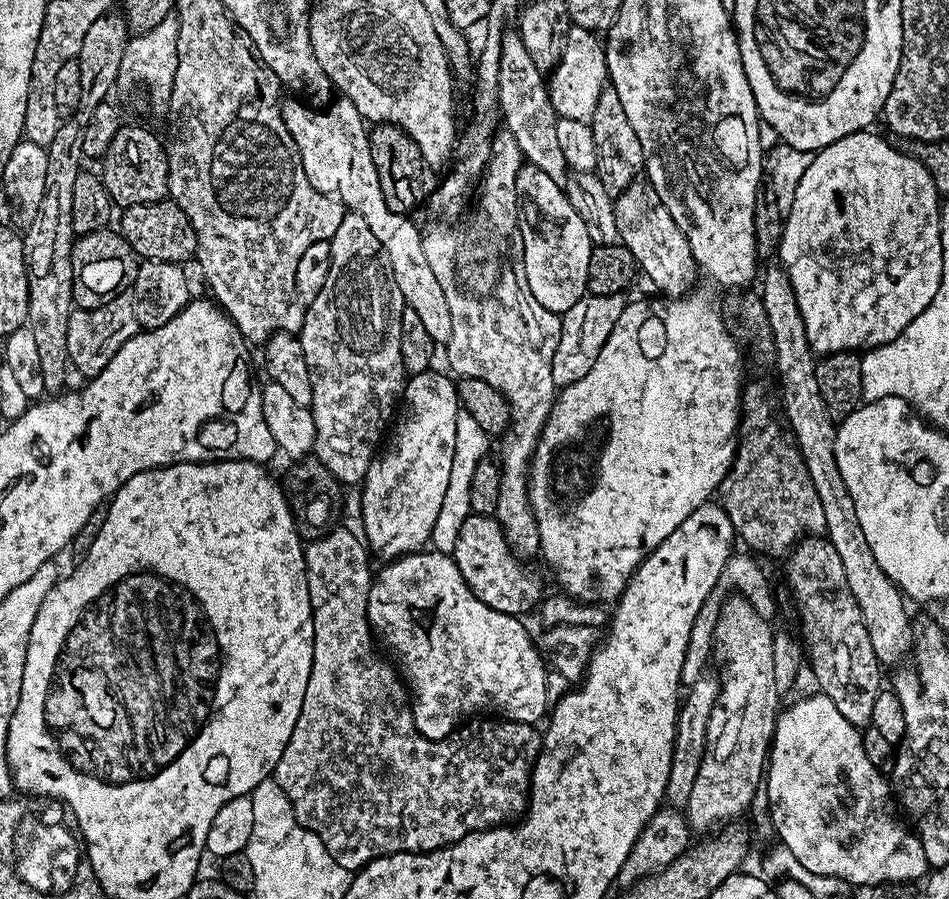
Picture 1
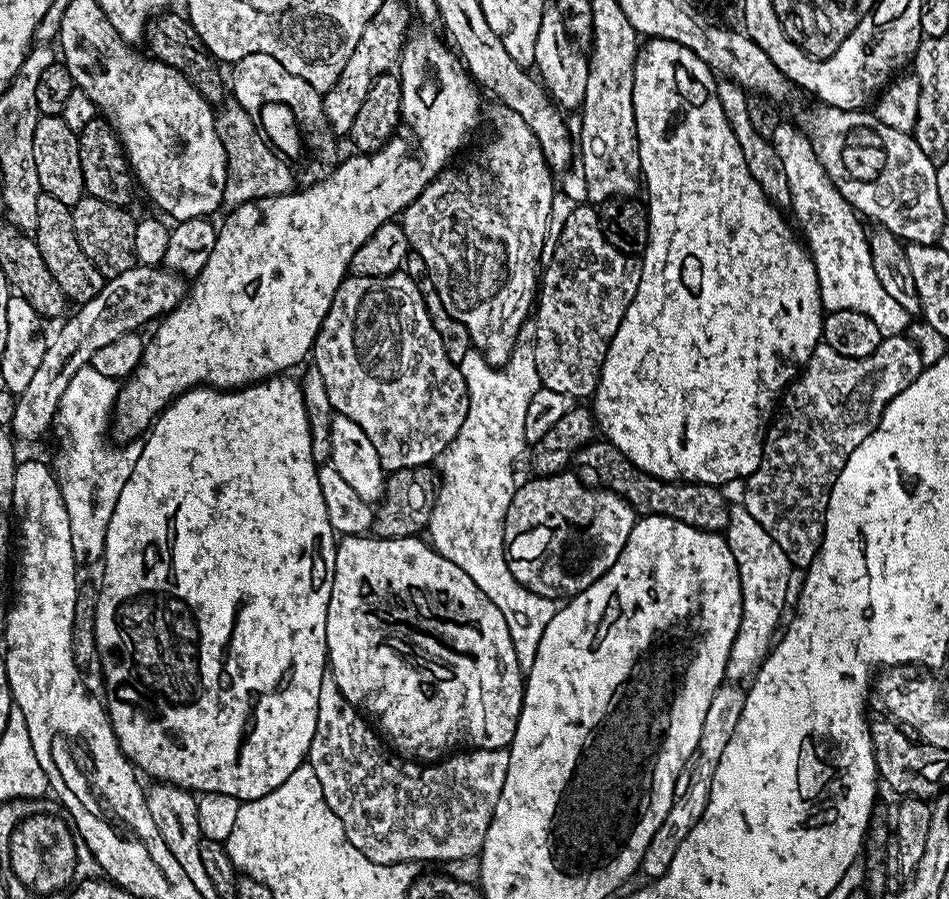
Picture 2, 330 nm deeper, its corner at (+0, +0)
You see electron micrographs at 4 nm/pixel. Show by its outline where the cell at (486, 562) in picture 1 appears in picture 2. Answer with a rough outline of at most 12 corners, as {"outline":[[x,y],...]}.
{"outline":[[575,471],[517,487],[510,574],[571,598],[618,562],[638,514]]}

